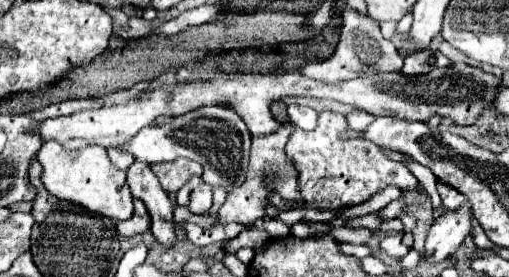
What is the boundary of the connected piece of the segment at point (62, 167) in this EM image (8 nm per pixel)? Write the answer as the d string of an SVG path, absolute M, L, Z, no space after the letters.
M57 141L43 143L39 155L39 163L43 165L41 181L59 201L69 201L89 209L91 213L99 213L113 221L123 221L133 215L133 195L127 185L127 173L117 169L109 157L107 149L101 145L89 145L77 151L69 151L61 147Z

